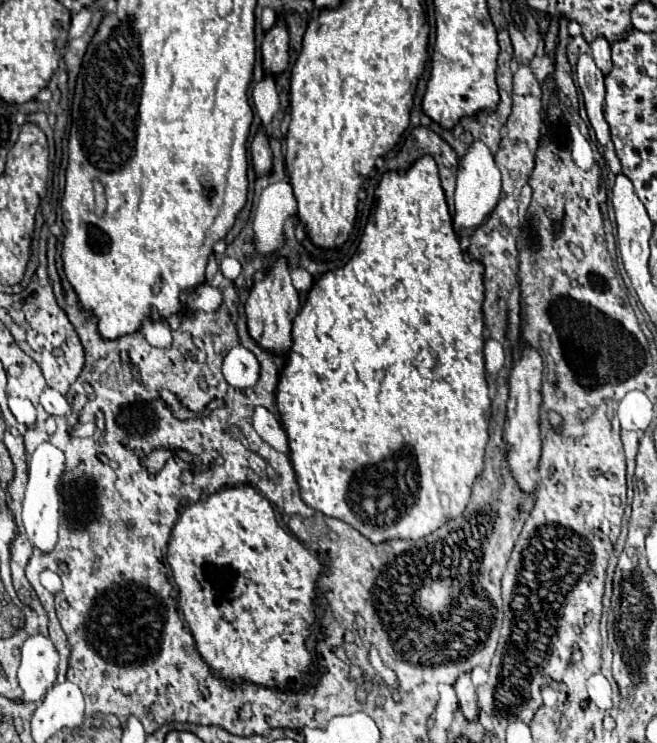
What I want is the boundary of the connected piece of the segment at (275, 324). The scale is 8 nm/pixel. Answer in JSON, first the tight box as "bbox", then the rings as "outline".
{"bbox":[246,259,300,355],"outline":[[[278,259],[260,281],[254,281],[248,301],[246,301],[246,317],[248,317],[248,331],[256,343],[264,349],[282,355],[284,349],[292,347],[292,321],[300,311],[300,295],[292,285],[290,269],[286,259]]]}

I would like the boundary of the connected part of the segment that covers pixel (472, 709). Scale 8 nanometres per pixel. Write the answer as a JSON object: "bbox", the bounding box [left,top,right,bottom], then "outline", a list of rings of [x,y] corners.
{"bbox":[456,673,478,721],"outline":[[[462,673],[456,681],[456,697],[458,697],[458,705],[462,715],[468,721],[476,721],[478,719],[478,705],[476,705],[476,689],[470,681],[470,673]]]}

